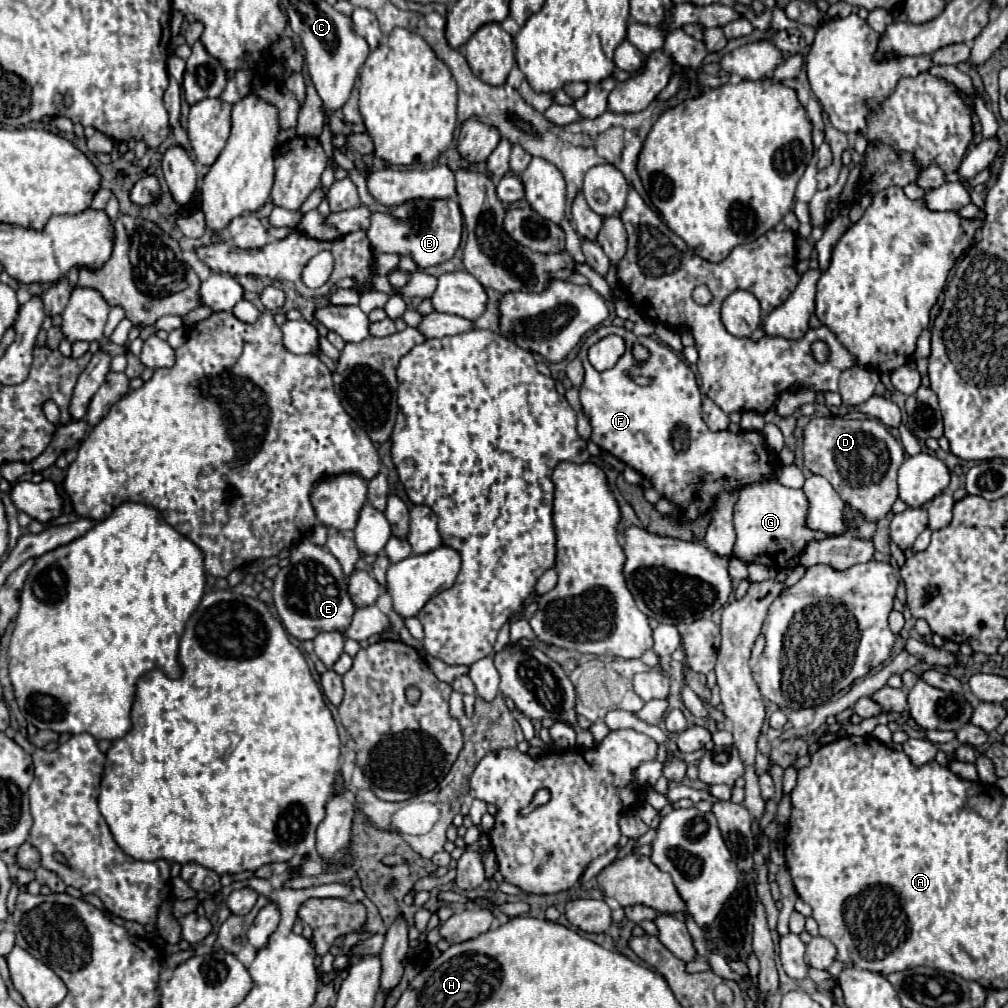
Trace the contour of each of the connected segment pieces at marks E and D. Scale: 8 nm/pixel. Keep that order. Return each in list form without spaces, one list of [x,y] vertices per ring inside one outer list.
[[[300,540],[290,550],[290,564],[276,574],[272,594],[284,628],[300,642],[314,640],[320,632],[346,632],[356,610],[338,560],[326,548],[308,540]]]
[[[842,416],[812,418],[804,428],[802,454],[804,466],[812,474],[824,476],[844,504],[868,522],[882,520],[898,498],[896,472],[906,456],[902,444],[880,420],[848,420]]]

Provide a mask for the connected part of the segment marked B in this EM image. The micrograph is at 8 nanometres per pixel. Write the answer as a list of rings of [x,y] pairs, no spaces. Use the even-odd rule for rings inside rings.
[[[412,200],[388,214],[374,212],[368,228],[368,238],[374,254],[396,252],[400,256],[410,254],[418,268],[430,268],[442,264],[454,256],[460,246],[462,234],[462,212],[456,200]]]

